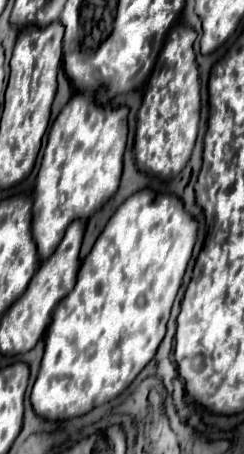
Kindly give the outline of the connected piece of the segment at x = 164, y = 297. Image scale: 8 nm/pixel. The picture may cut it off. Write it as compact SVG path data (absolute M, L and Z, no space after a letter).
M144 188L120 204L90 254L84 258L74 290L54 308L52 324L46 334L42 366L30 396L36 414L48 420L82 416L126 390L138 372L152 360L166 334L170 306L182 284L196 244L196 234L198 222L184 210L182 200L174 194L158 194Z

